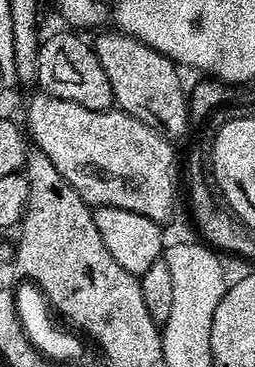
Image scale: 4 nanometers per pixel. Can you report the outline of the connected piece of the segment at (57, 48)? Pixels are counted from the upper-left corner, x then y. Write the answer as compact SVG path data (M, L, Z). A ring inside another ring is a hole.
M78 33L55 34L52 38L44 37L39 48L39 77L37 86L42 93L52 94L73 104L81 104L81 108L90 110L112 109L115 97L109 84L109 76L105 76L105 68L101 68L101 60L97 60L95 47L90 41L78 38Z

